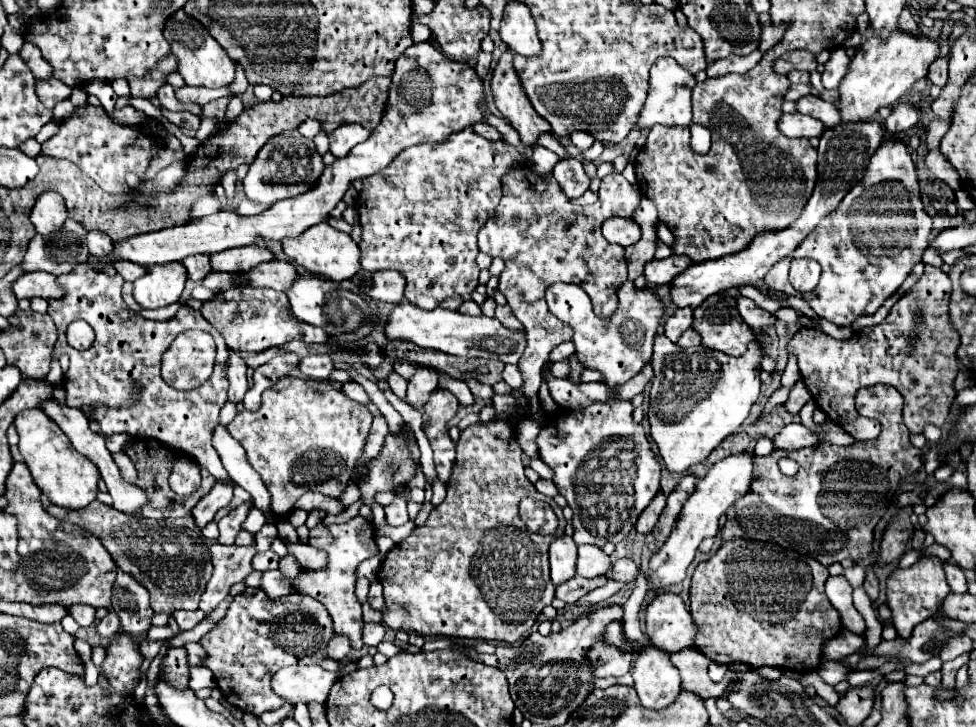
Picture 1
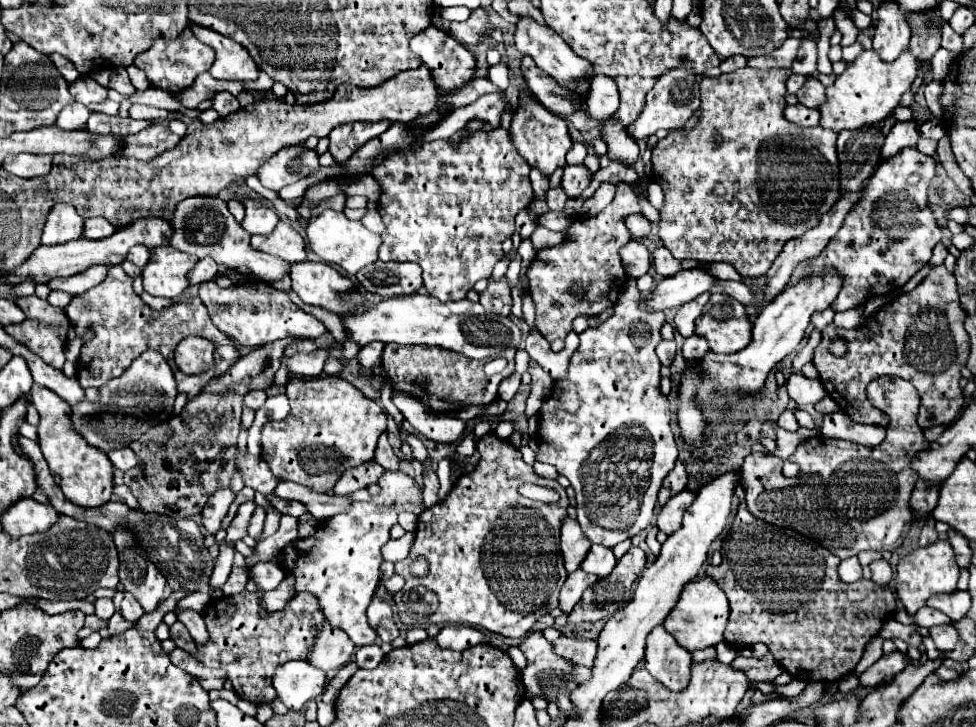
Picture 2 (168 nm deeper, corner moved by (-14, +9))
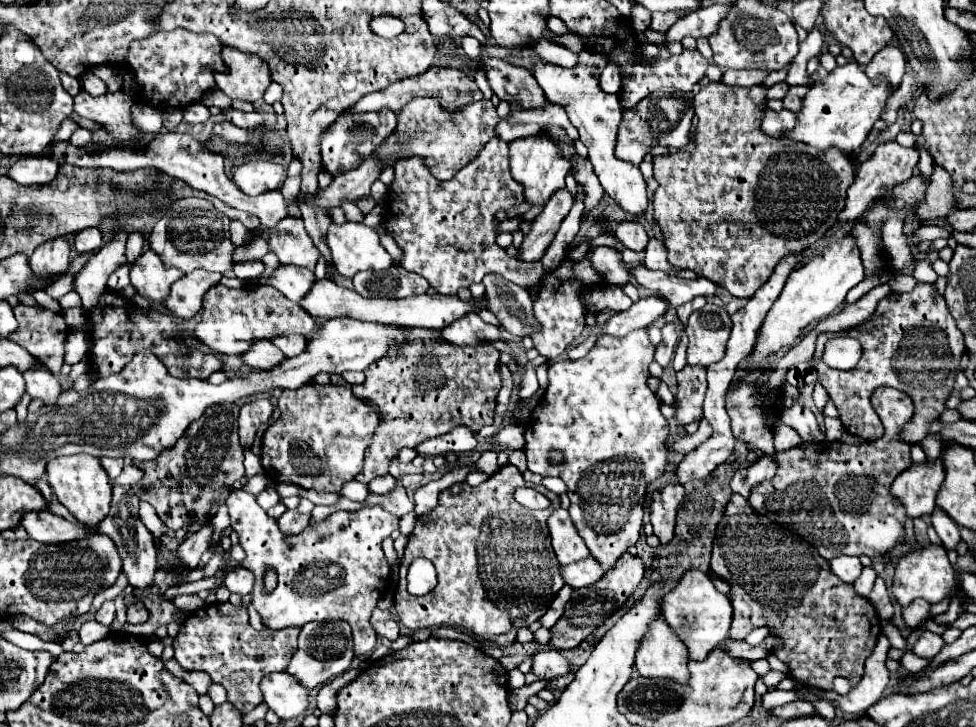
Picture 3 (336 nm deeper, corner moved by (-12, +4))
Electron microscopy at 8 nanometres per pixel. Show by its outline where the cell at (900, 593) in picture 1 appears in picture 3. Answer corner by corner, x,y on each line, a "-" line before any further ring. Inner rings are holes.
931,544
929,548
907,552
897,562
891,592
901,606
909,606
915,598
923,598
929,604
937,604
937,602
941,602
941,598
945,598
945,594
951,594
955,588
957,588
957,578
955,578
953,566
949,564
947,550
943,546

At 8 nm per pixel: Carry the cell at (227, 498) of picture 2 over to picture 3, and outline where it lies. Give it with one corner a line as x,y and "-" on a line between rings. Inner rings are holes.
207,522
201,530
197,532
191,532
183,544
177,548
177,556
181,560
181,566
183,568
197,568
203,552
207,552
207,548
211,546
211,538
213,538
213,524

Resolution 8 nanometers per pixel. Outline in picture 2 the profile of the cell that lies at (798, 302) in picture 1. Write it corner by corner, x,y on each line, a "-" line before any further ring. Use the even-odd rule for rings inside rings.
856,310
835,313
834,324
839,328
852,329
862,322
862,316

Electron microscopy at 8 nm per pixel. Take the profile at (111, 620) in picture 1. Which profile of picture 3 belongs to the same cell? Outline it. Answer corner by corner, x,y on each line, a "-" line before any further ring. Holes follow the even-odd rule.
131,604
131,606
127,608
127,622
129,622
129,624
141,624
141,622
147,620
147,616
149,616
149,612
147,612
147,608
143,608
143,606

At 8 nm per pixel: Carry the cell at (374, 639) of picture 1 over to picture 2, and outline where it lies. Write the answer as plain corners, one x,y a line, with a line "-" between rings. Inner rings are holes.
375,595
373,597
373,601
371,601
371,605
369,605
369,609
367,609
367,617
369,617
369,623
373,625
373,627
377,627
377,623
381,621
381,619
385,619
385,617
391,617
393,615
393,609
391,609
391,605
383,599
383,597
379,597
379,595

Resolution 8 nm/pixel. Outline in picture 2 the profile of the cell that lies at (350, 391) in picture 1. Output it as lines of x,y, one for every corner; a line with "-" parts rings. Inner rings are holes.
395,393
393,403
399,407
399,411
405,415
405,419
425,437
437,441
437,443
455,443
461,439
461,435
467,429
467,423
451,417
451,415
433,415
427,411
427,407
405,393

